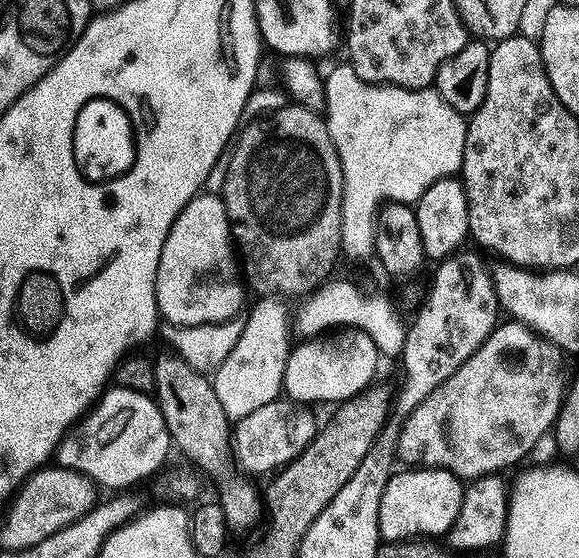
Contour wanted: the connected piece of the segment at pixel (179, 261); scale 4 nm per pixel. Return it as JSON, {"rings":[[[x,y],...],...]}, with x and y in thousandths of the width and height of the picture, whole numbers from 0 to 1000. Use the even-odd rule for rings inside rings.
{"rings":[[[349,344],[316,373],[309,394],[302,394],[282,444],[280,464],[275,466],[271,534],[276,568],[301,586],[356,584],[380,577],[401,577],[411,568],[416,554],[421,557],[427,513],[420,504],[420,484],[406,453],[402,405],[396,398],[396,382],[389,371],[387,353],[375,355],[363,344]]]}

